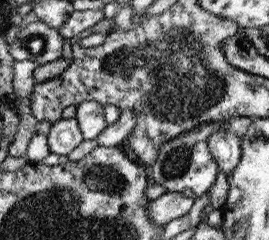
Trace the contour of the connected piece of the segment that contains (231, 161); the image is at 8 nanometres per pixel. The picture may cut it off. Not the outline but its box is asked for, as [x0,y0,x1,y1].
[207,131,241,174]

